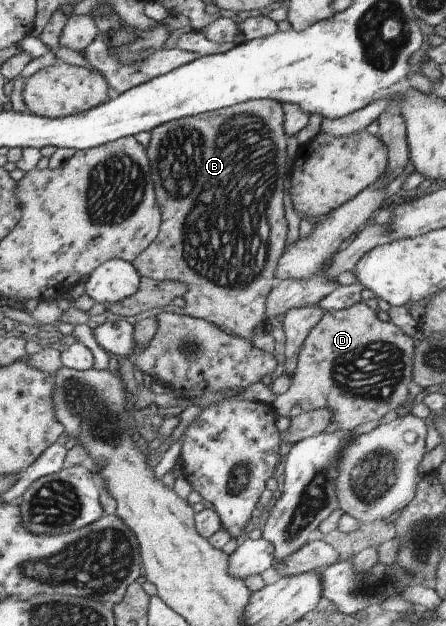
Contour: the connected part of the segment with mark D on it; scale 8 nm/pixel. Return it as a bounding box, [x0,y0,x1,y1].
[272,300,416,432]

